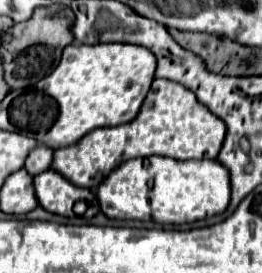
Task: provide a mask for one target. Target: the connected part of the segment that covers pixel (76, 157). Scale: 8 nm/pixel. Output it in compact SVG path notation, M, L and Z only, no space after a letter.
M155 79L139 109L139 115L133 121L117 127L93 129L77 143L57 149L53 153L51 169L61 173L73 185L93 191L95 185L99 185L99 181L103 181L103 177L115 169L115 165L127 159L151 155L171 159L215 159L223 145L225 131L227 127L223 127L223 121L201 105L189 89L175 81Z

